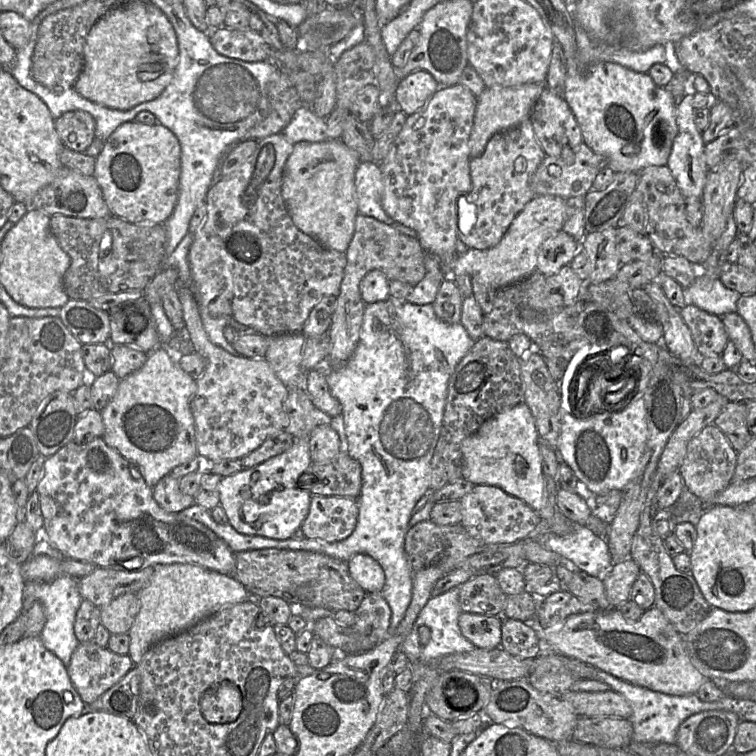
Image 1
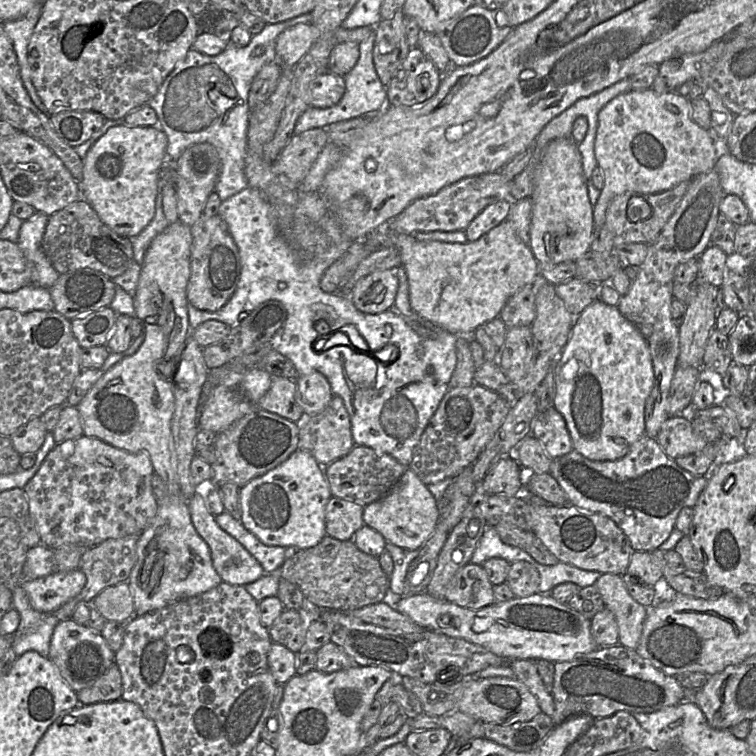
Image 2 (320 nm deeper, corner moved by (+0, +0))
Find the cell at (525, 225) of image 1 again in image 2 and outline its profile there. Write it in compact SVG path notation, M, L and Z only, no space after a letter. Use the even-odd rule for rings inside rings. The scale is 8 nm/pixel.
M507 220L479 239L464 244L420 241L414 235L396 232L387 225L379 226L363 240L370 249L394 248L398 251L408 279L412 309L424 319L456 335L472 335L477 328L499 317L508 299L517 291L542 280L540 265L530 246L520 240Z

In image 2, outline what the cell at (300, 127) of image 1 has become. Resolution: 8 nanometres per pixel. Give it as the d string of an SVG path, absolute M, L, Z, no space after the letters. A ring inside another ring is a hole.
M373 31L366 39L359 43L359 58L355 66L343 77L345 91L341 100L328 108L309 107L298 118L294 125L295 135L314 128L324 128L337 122L350 120L356 117L371 116L381 112L387 102L387 88L381 83L374 67L373 48L375 32Z

